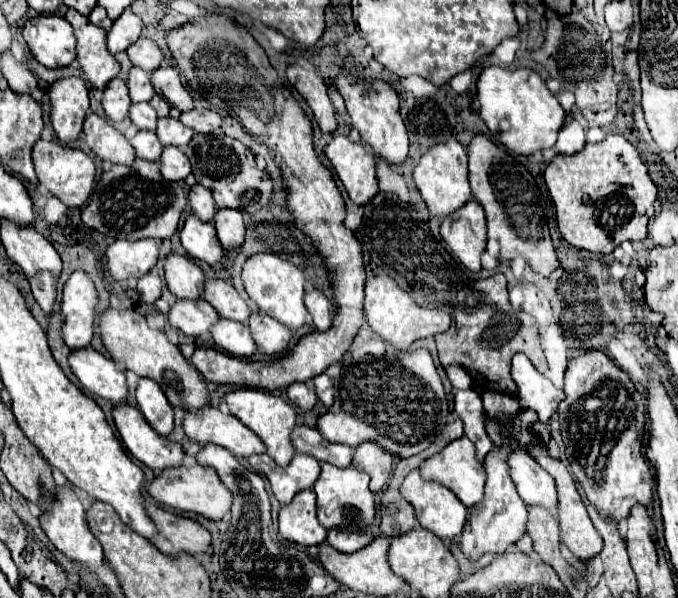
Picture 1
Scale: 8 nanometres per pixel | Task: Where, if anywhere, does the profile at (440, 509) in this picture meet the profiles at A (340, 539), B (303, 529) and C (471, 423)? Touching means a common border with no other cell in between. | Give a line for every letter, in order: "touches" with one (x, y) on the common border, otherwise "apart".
A: apart
B: apart
C: apart

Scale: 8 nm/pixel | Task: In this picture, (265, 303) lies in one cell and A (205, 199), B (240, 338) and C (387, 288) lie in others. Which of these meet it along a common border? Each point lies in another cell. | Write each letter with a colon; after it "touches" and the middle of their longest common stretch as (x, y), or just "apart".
A: apart
B: apart
C: apart

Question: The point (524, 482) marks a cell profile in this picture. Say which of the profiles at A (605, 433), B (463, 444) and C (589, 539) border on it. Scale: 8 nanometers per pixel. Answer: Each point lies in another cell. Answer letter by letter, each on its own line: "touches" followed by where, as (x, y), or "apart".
A: apart
B: apart
C: touches (552, 479)

